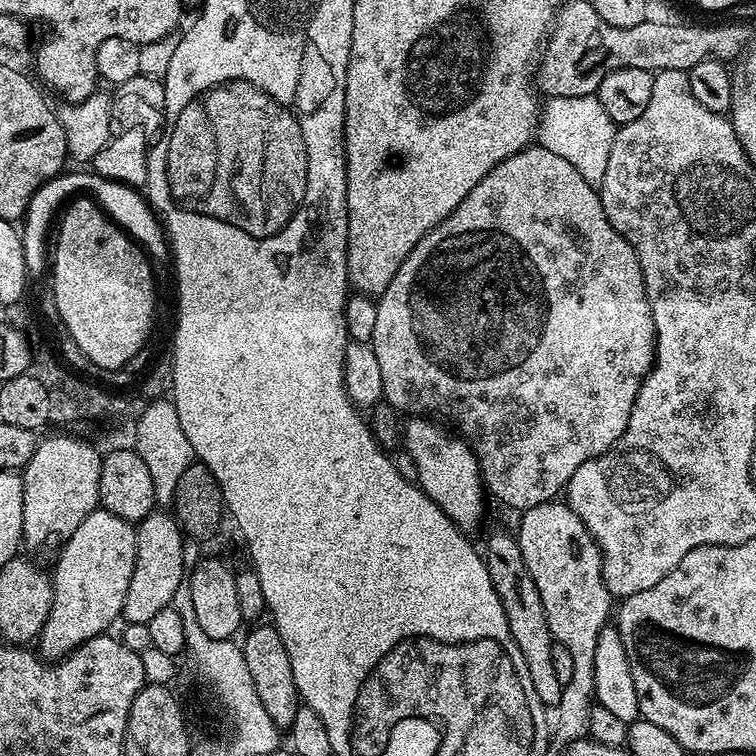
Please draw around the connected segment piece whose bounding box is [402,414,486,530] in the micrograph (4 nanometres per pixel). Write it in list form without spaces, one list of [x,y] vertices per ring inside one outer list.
[[[416,414],[402,424],[402,448],[410,454],[416,467],[415,483],[451,518],[461,530],[469,530],[484,516],[486,489],[480,467],[470,446],[459,435],[448,436],[447,427],[439,428],[437,421]]]

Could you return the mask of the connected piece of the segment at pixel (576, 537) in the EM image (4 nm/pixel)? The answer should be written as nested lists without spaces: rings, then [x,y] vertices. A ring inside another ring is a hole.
[[[549,502],[546,504],[539,504],[533,508],[525,508],[519,513],[520,529],[515,529],[514,535],[520,544],[522,550],[522,558],[526,562],[526,570],[530,570],[530,578],[534,578],[534,586],[538,586],[538,595],[542,597],[542,610],[546,610],[546,626],[550,626],[550,634],[553,641],[562,646],[566,646],[566,650],[570,650],[570,658],[574,658],[574,678],[570,678],[570,682],[563,684],[560,690],[560,703],[555,705],[554,712],[556,712],[556,724],[554,720],[554,740],[560,743],[560,746],[567,746],[573,740],[582,740],[588,736],[588,723],[590,722],[590,710],[594,703],[596,691],[594,690],[594,645],[598,642],[598,634],[609,623],[610,617],[614,612],[614,597],[609,592],[607,586],[604,584],[604,575],[600,569],[600,547],[596,545],[596,539],[593,538],[586,530],[586,526],[578,514],[574,514],[574,510],[568,507],[564,502]]]

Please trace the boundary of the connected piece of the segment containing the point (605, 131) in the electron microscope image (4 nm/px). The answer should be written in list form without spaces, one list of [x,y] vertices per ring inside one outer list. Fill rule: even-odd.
[[[553,96],[540,109],[538,144],[546,150],[554,150],[558,158],[566,158],[586,182],[598,186],[606,178],[606,162],[610,162],[610,146],[616,137],[618,125],[606,114],[602,102],[596,96],[562,98]]]

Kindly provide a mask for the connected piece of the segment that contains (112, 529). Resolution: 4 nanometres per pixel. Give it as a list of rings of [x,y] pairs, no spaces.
[[[99,506],[86,518],[82,518],[82,526],[78,526],[78,530],[70,534],[70,538],[55,557],[56,572],[51,573],[52,605],[38,637],[38,652],[43,659],[49,662],[62,659],[82,642],[105,635],[111,629],[108,627],[116,619],[121,619],[126,602],[126,589],[130,586],[130,574],[134,574],[135,557],[136,530],[129,521],[118,518],[118,514],[110,514]]]

